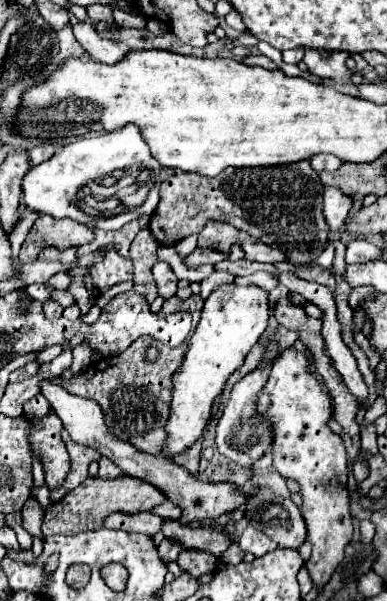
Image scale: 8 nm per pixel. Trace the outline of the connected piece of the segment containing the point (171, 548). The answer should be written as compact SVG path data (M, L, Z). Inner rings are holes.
M165 537L165 539L159 543L159 547L157 547L157 553L159 553L159 557L163 557L165 563L167 563L167 561L173 561L179 551L181 551L181 545L179 545L177 541L169 541L167 537Z

